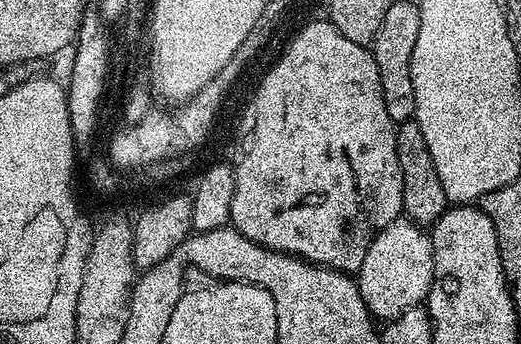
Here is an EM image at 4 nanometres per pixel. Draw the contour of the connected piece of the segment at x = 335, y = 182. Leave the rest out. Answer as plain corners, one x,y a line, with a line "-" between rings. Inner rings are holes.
325,24
313,25
265,80
265,88
244,123
235,151
235,198
231,198
229,215
232,227
272,252
286,252
323,268
357,274
369,244
403,212
397,130
383,102
379,66
375,66
372,51
359,42
342,40

